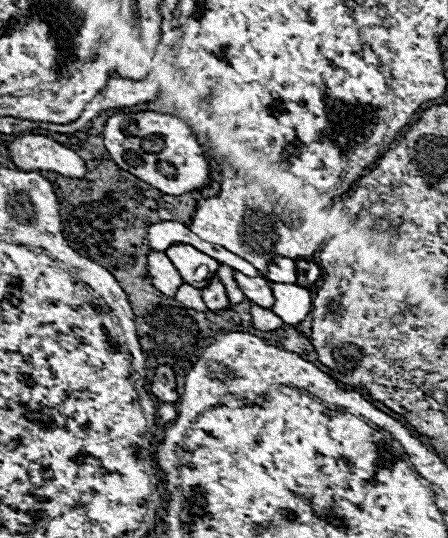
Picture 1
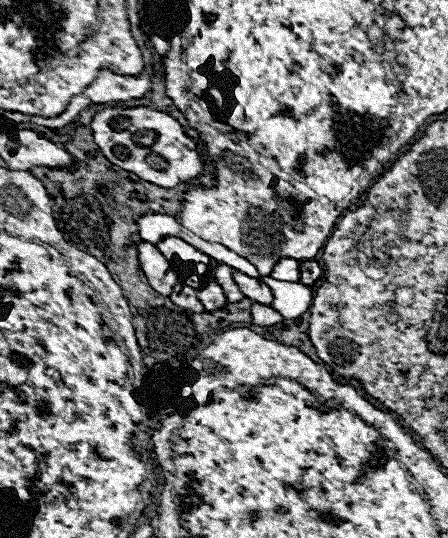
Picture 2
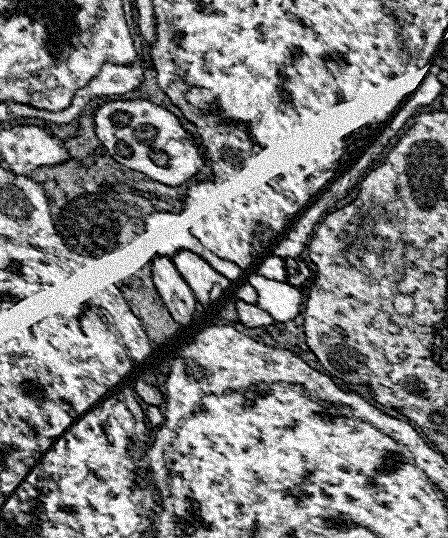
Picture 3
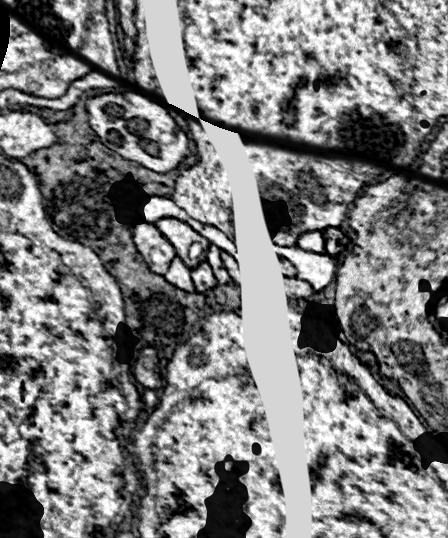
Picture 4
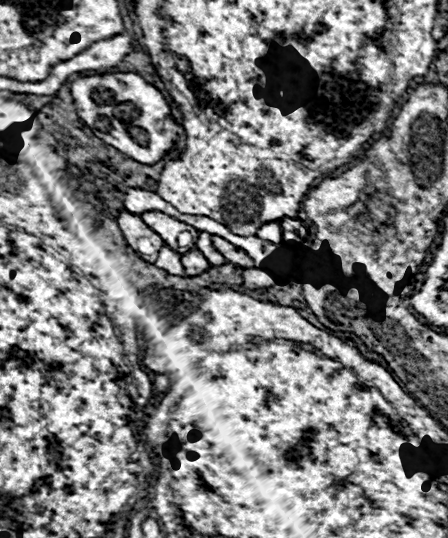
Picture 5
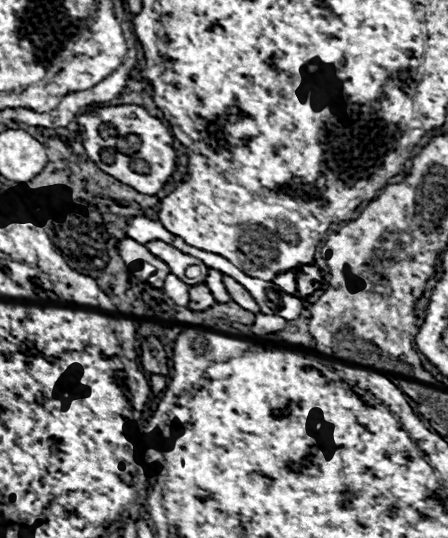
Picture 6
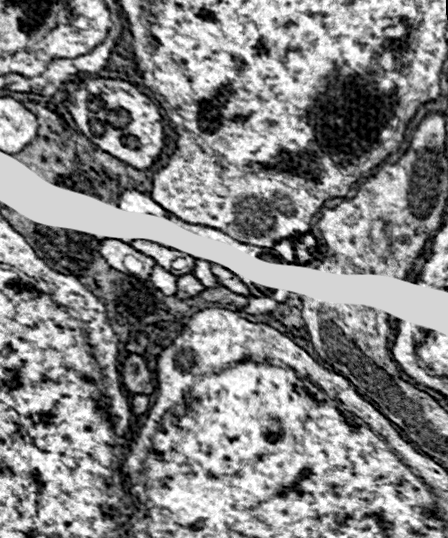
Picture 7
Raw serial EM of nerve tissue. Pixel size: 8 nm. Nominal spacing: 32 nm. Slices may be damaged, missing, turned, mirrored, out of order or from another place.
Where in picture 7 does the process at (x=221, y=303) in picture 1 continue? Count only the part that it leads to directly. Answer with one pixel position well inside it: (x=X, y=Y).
(x=188, y=285)

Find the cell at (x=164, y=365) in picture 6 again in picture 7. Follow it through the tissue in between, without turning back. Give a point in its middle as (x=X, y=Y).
(x=136, y=377)

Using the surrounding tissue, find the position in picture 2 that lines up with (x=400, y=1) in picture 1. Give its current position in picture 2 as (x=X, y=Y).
(x=407, y=15)

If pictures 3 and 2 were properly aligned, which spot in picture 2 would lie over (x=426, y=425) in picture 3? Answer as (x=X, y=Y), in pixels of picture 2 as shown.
(x=414, y=418)

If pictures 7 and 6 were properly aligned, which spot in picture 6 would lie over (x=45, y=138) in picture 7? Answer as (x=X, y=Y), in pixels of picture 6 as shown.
(x=53, y=167)

